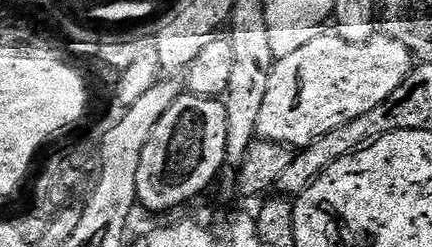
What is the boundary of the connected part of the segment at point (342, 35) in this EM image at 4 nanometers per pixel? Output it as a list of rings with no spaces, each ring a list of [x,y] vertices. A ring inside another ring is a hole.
[[[309,21],[299,27],[294,27],[291,31],[284,32],[285,39],[276,44],[275,54],[273,56],[273,64],[271,65],[271,73],[267,81],[267,93],[263,96],[263,105],[259,108],[259,119],[257,121],[257,135],[263,139],[271,139],[276,143],[283,143],[290,149],[300,149],[306,147],[311,141],[315,141],[319,137],[323,137],[323,133],[329,133],[331,129],[335,129],[343,123],[349,123],[350,120],[362,115],[370,110],[370,108],[380,103],[384,103],[390,93],[401,84],[401,80],[409,74],[411,70],[411,62],[409,63],[409,47],[401,39],[396,39],[389,31],[384,31],[381,27],[376,27],[376,22],[367,23],[342,23],[340,21],[332,21],[333,23],[317,23],[321,21]]]

